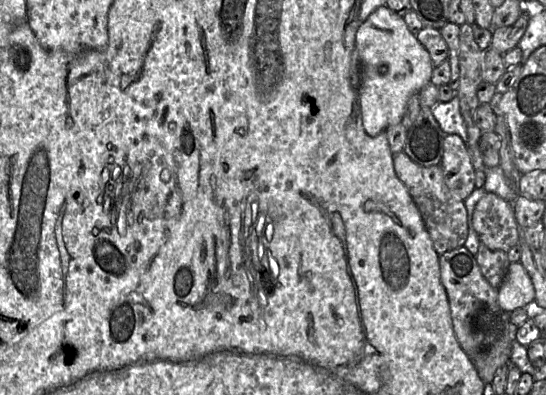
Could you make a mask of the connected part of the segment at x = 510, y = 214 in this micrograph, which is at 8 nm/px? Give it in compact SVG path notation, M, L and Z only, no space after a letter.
M487 192L476 204L472 225L480 242L491 250L509 251L519 244L519 226L513 204Z

